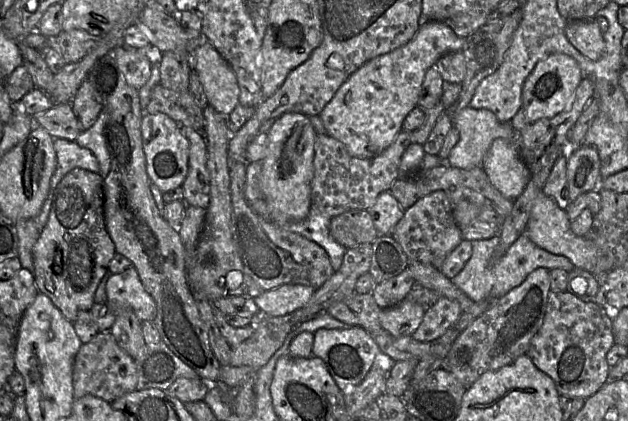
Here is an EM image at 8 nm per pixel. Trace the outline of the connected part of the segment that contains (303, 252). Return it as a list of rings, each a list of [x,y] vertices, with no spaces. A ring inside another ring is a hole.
[[[247,161],[230,162],[232,200],[231,234],[245,272],[263,291],[283,284],[301,284],[319,289],[335,272],[327,252],[304,236],[286,230],[258,215],[245,196]]]

